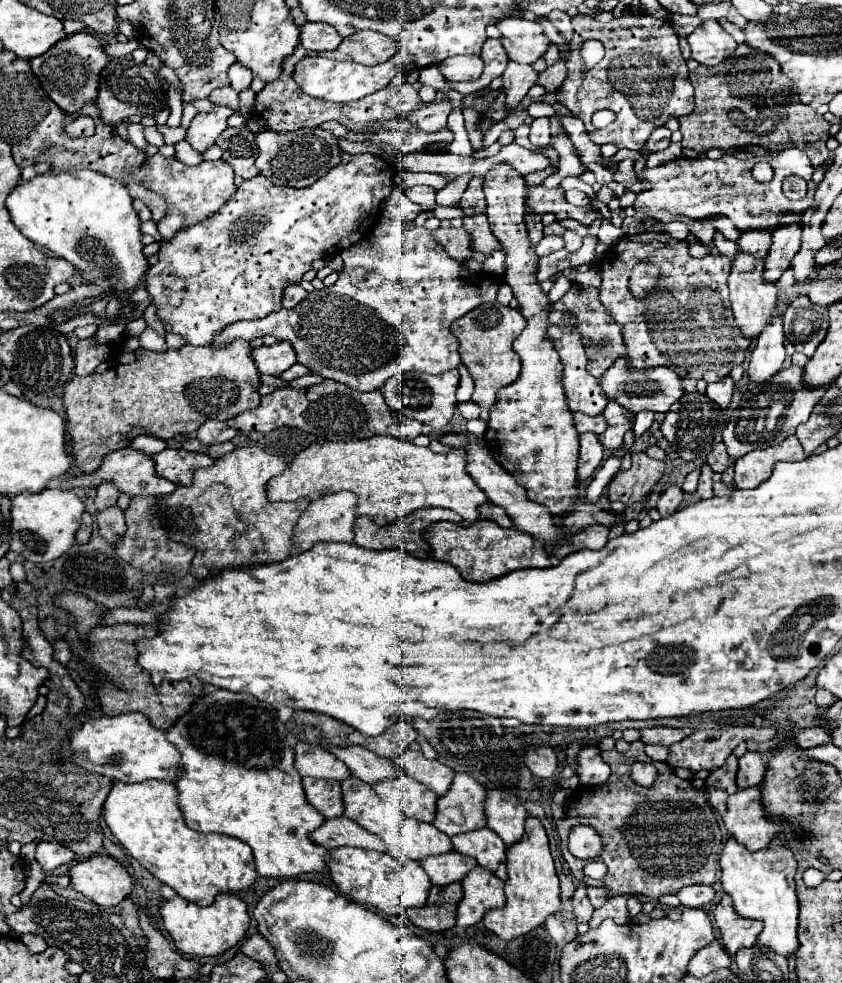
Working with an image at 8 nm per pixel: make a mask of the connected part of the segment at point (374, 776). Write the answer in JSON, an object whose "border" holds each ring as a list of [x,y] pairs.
{"border":[[[326,745],[326,749],[330,749],[338,759],[342,759],[354,777],[362,779],[368,785],[380,783],[384,779],[396,779],[396,777],[404,775],[404,771],[398,769],[398,765],[394,765],[394,759],[378,757],[372,751],[362,749],[358,745],[344,747],[344,749]]]}

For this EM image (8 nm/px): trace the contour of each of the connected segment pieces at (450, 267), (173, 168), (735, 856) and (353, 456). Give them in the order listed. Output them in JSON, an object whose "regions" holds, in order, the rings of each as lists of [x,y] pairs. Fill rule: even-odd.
{"regions":[[[[426,227],[410,229],[402,241],[392,237],[362,239],[354,247],[342,251],[340,257],[344,259],[344,269],[332,287],[308,293],[294,309],[280,309],[264,319],[238,321],[222,329],[222,333],[214,337],[212,347],[228,345],[228,341],[238,337],[252,341],[254,337],[274,335],[282,341],[290,341],[298,355],[298,363],[310,367],[312,373],[340,381],[356,391],[376,391],[386,383],[386,379],[408,371],[440,375],[456,369],[460,365],[460,353],[458,339],[450,333],[452,321],[460,319],[474,307],[496,299],[498,283],[478,283],[478,280],[474,283],[472,279],[462,279],[476,276],[468,274],[465,264],[450,259]]],[[[156,153],[156,155],[148,157],[138,169],[132,171],[132,179],[140,181],[142,187],[152,189],[154,193],[158,193],[160,197],[166,199],[166,207],[168,207],[166,217],[162,217],[162,221],[156,223],[164,241],[172,239],[178,229],[200,223],[202,219],[216,213],[236,191],[234,169],[230,169],[230,165],[226,165],[226,161],[222,161],[222,159],[202,161],[196,167],[188,167],[188,165],[180,163],[176,157],[166,159],[160,153]],[[150,177],[152,177],[152,181],[150,181]]],[[[734,837],[726,839],[726,845],[720,853],[720,869],[722,869],[722,889],[732,895],[734,909],[738,915],[748,919],[764,921],[764,931],[758,935],[758,943],[768,945],[772,951],[788,957],[798,951],[798,899],[794,893],[794,873],[796,859],[788,847],[772,845],[762,851],[748,851],[744,845],[734,841]]],[[[370,437],[370,439],[354,439],[354,441],[346,441],[346,443],[340,443],[340,441],[326,441],[326,443],[312,443],[310,447],[306,447],[304,451],[300,451],[296,457],[294,457],[294,461],[280,473],[280,475],[276,475],[276,477],[272,477],[270,481],[268,481],[268,489],[266,489],[266,495],[268,495],[268,501],[296,501],[296,499],[300,499],[300,497],[306,497],[306,499],[310,499],[310,501],[314,501],[314,499],[318,499],[318,497],[324,497],[324,495],[330,495],[330,493],[336,493],[336,491],[352,491],[356,497],[358,497],[358,505],[356,505],[356,515],[368,515],[370,519],[374,519],[376,521],[376,525],[390,525],[390,523],[394,523],[396,519],[400,519],[400,517],[404,517],[404,515],[410,515],[410,513],[414,513],[416,509],[422,509],[422,507],[444,507],[444,509],[452,509],[452,511],[456,511],[462,519],[464,519],[464,525],[470,525],[470,523],[474,523],[476,519],[478,519],[478,507],[482,505],[482,503],[486,503],[488,501],[488,497],[486,497],[486,493],[474,483],[474,479],[466,473],[466,451],[464,449],[452,449],[452,451],[448,451],[446,455],[438,455],[438,453],[432,453],[428,447],[418,447],[418,445],[414,445],[412,441],[402,441],[402,439],[394,439],[394,437]]]]}

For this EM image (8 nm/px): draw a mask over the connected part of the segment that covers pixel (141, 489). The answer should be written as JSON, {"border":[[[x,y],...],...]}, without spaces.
{"border":[[[124,447],[120,451],[114,451],[110,455],[106,455],[102,459],[102,465],[98,467],[96,473],[82,473],[78,477],[64,477],[64,479],[54,479],[48,483],[48,487],[62,487],[62,489],[76,489],[76,487],[98,487],[102,483],[114,483],[114,487],[120,493],[128,493],[130,497],[138,497],[138,495],[168,495],[176,489],[174,483],[162,479],[156,475],[154,471],[154,463],[150,459],[150,455],[144,455],[140,451],[134,451],[132,447]]]}

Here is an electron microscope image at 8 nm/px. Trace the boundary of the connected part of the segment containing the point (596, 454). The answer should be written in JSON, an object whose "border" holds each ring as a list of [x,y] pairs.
{"border":[[[580,433],[580,459],[578,459],[578,481],[586,481],[600,467],[604,447],[594,433]]]}

